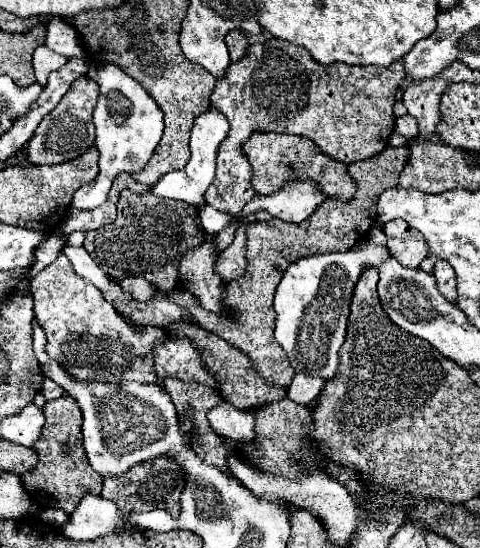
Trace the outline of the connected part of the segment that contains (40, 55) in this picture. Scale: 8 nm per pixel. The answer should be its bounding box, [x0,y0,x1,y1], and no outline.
[32,46,68,86]

